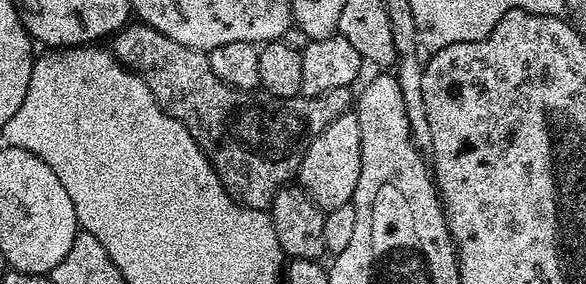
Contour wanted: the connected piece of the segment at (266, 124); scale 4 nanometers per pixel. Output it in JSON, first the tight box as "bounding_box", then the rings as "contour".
{"bounding_box":[110,22,293,209],"contour":[[[131,22],[120,28],[114,33],[111,42],[110,51],[114,52],[119,63],[137,70],[154,94],[155,101],[170,116],[181,121],[189,130],[189,134],[193,134],[193,138],[209,158],[221,186],[225,186],[228,194],[244,208],[270,209],[277,193],[292,183],[290,178],[283,176],[285,166],[283,162],[279,164],[277,152],[273,148],[279,146],[279,130],[287,128],[283,124],[285,118],[283,104],[293,102],[293,98],[277,98],[262,90],[244,90],[221,82],[221,78],[213,74],[208,53],[198,52],[189,46],[181,46],[181,42],[173,42],[173,38],[165,38],[165,34],[153,30],[142,22]]]}

